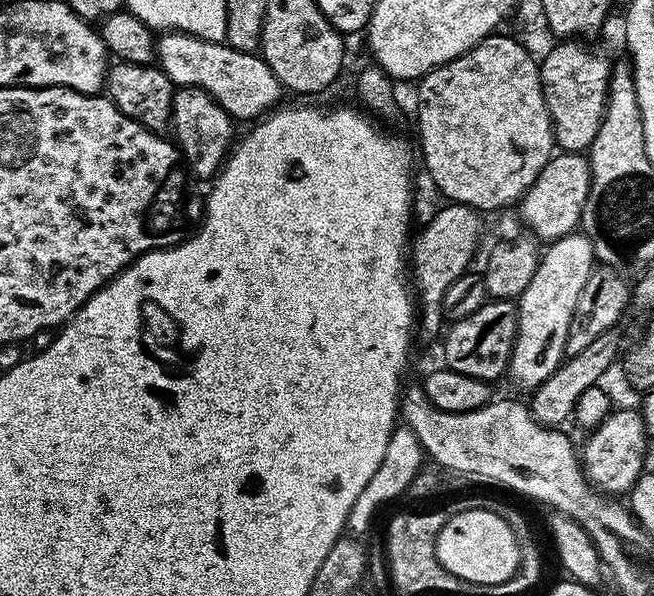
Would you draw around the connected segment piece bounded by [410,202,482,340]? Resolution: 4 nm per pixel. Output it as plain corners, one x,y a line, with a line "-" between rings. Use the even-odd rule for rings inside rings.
465,204
443,205
445,208
421,230
415,233
410,244
410,280
418,297
418,332
432,340
441,335
445,327
444,299
446,290
459,276
465,275
476,256
476,247
480,244
481,213

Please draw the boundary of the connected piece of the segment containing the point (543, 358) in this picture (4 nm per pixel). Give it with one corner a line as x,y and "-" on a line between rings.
582,234
563,236
547,245
538,270
518,297
519,334
516,335
516,348
512,352
510,376
527,390
535,390
550,374
556,372
565,359
564,345
574,306
593,269
594,257
588,239

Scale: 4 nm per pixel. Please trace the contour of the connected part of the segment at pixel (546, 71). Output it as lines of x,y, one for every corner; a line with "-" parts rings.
556,42
550,54
546,58
539,61
540,65
540,81
542,82
542,94
544,101
548,107
548,116
552,119
552,134
554,137
554,144
557,149
565,152
578,152
581,154
587,153
591,149
594,138
598,134
598,126
602,126
602,118
604,117
604,107
608,104
608,80
612,77
612,64
600,52
587,52
584,48
579,48
579,43
576,42

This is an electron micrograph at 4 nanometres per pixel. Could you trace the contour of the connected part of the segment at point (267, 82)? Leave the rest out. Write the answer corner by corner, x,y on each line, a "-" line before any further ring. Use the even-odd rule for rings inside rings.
170,30
161,36
155,43
154,54
165,77
177,87
206,90
237,121
252,122
263,117
284,95
282,83
257,53
238,51
224,42
199,39
184,32

